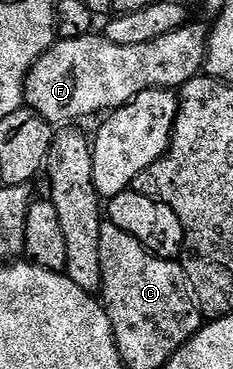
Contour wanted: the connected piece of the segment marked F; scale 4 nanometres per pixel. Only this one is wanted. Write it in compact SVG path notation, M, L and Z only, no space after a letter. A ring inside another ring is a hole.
M189 22L184 27L174 30L170 34L162 34L162 38L154 38L154 42L142 42L142 46L114 46L104 37L103 34L93 34L91 36L83 36L77 40L62 40L57 39L55 43L48 47L46 54L42 54L42 58L32 60L32 68L28 71L28 77L24 83L24 99L23 103L31 108L44 119L47 124L53 126L68 126L73 122L72 120L80 120L83 116L96 116L101 114L111 113L113 110L128 104L138 94L142 94L151 88L167 88L169 90L179 90L183 88L186 82L190 82L195 76L201 75L202 69L205 67L208 58L208 38L210 32L207 27L203 28L200 24Z

